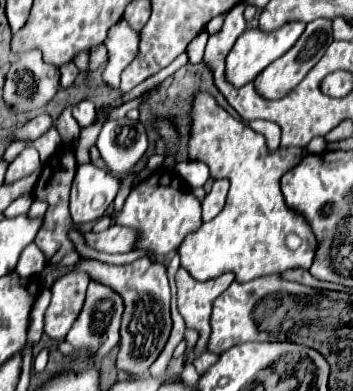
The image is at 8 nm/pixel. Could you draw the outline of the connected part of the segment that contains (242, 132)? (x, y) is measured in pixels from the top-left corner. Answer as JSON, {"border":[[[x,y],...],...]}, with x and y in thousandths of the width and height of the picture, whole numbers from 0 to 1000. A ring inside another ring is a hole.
{"border":[[[558,240],[541,302],[547,332],[535,363],[535,404],[581,414],[598,435],[598,455],[649,455],[654,486],[632,542],[609,552],[598,568],[575,568],[575,583],[564,583],[564,593],[541,593],[541,604],[530,604],[530,614],[518,614],[518,624],[507,629],[513,680],[530,685],[552,716],[592,716],[615,711],[632,696],[660,696],[677,721],[705,721],[734,706],[807,696],[819,685],[875,685],[892,655],[898,614],[864,558],[807,527],[802,496],[790,486],[790,455],[813,435],[841,425],[841,414],[853,414],[853,404],[870,394],[870,384],[790,379],[779,389],[762,389],[739,343],[728,343],[700,317],[643,292],[592,240]],[[830,604],[841,604],[841,619],[830,619],[824,629],[819,609]]]}

